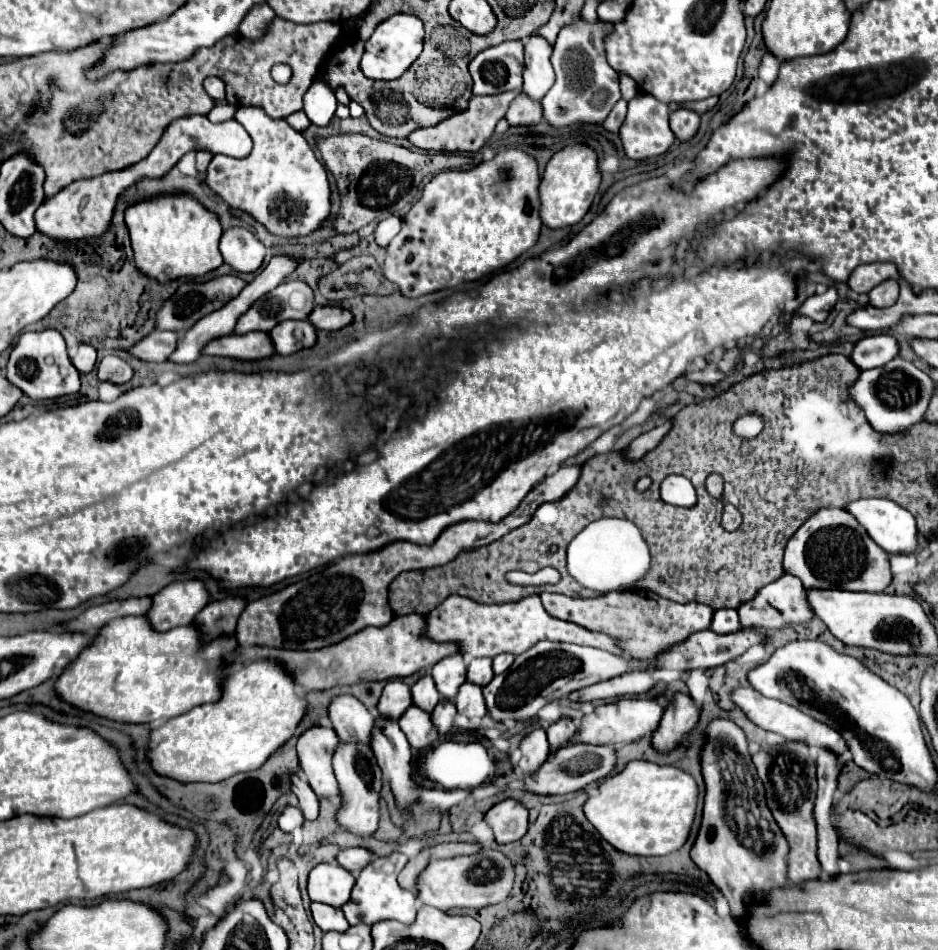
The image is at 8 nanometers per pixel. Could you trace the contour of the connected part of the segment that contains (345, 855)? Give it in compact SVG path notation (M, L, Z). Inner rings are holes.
M346 848L336 854L336 862L348 872L360 872L370 862L370 852L366 848Z

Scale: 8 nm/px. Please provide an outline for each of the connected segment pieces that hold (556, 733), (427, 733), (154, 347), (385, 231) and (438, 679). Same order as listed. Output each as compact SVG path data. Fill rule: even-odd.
M562 716L558 722L554 722L548 730L548 742L550 742L550 746L556 750L558 746L564 746L564 744L568 744L568 740L574 736L574 732L576 732L576 724L574 724L574 720L572 718L568 718L568 716Z
M414 704L398 718L398 724L414 752L424 752L434 744L434 740L438 740L438 730L434 730L432 714Z
M154 330L144 340L140 340L136 346L132 346L130 352L144 362L166 362L170 354L176 350L178 338L180 336L176 332Z
M390 216L386 220L382 220L374 232L374 240L380 248L386 248L390 244L390 240L400 232L400 218L398 216Z
M452 654L442 658L432 668L432 678L436 682L436 688L440 696L444 698L456 698L458 688L466 682L466 662L462 654Z

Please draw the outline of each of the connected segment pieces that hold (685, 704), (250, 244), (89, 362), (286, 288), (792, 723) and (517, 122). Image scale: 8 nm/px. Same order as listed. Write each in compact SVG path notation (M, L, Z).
M676 692L672 702L666 706L662 722L652 736L652 744L658 752L670 752L678 742L696 726L700 718L698 704L682 692Z
M230 228L220 240L220 252L228 266L232 266L236 272L248 274L262 266L266 248L256 234L248 232L246 228Z
M82 344L82 346L78 348L78 354L72 358L72 362L74 362L74 366L76 366L82 374L86 374L86 372L90 372L90 370L94 368L94 364L96 364L96 350L94 350L92 346L88 346L88 344Z
M302 280L282 282L272 292L264 294L252 308L238 320L236 334L246 334L252 330L270 332L276 324L284 320L306 320L314 310L314 292Z
M742 686L736 688L730 698L732 698L734 706L740 708L748 716L750 722L754 722L756 726L760 726L764 730L782 734L788 740L804 740L808 746L824 746L828 750L834 750L836 754L842 754L846 750L846 744L836 730L832 730L830 726L826 726L822 722L816 722L814 718L810 718L808 714L802 714L798 708L794 708L790 704L784 704L780 700L770 700L770 698L762 696L760 692L756 692L754 688L742 688Z
M518 94L506 112L506 122L510 126L536 126L542 122L540 102L530 102L524 94Z

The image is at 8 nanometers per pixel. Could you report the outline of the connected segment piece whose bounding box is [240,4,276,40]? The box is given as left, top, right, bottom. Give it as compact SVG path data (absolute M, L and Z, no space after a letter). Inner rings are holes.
M264 4L264 6L254 6L254 10L250 10L250 14L246 14L246 20L242 20L240 26L240 34L248 40L256 40L266 32L268 22L274 18L276 14Z

